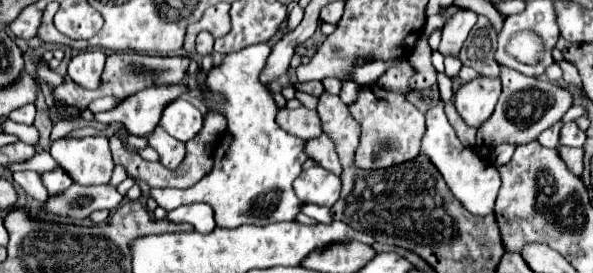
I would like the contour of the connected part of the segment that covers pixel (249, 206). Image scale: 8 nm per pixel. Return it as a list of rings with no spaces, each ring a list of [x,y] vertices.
[[[258,43],[250,45],[242,51],[230,53],[222,59],[220,65],[212,67],[206,75],[206,91],[222,91],[226,95],[226,107],[214,107],[212,113],[220,113],[226,117],[228,125],[222,137],[216,141],[214,147],[214,167],[212,171],[198,181],[190,189],[152,189],[150,197],[166,211],[176,209],[180,205],[190,203],[206,203],[214,209],[214,219],[218,227],[238,227],[238,225],[270,225],[278,221],[294,221],[294,217],[300,213],[300,199],[296,197],[292,189],[292,181],[300,175],[302,163],[308,159],[304,155],[304,139],[298,139],[284,129],[280,129],[274,121],[278,107],[270,97],[270,89],[264,87],[258,81],[260,71],[266,65],[266,57],[270,55],[272,43]]]

